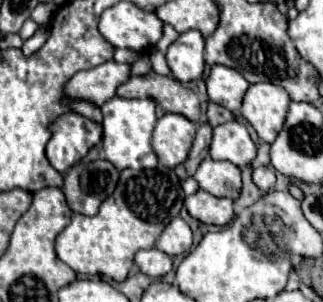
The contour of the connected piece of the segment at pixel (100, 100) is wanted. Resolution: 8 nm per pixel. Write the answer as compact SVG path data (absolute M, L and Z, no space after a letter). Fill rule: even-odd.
M110 60L92 70L74 74L66 84L66 94L102 106L112 96L116 96L116 88L124 84L130 76L132 76L130 64L120 64Z

